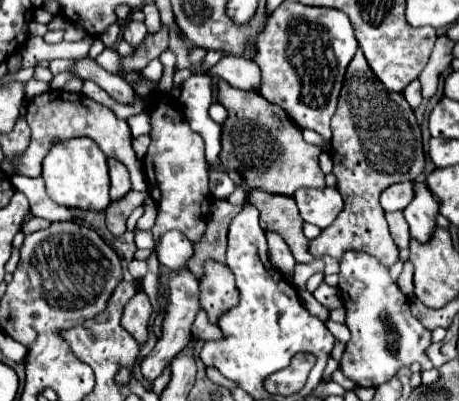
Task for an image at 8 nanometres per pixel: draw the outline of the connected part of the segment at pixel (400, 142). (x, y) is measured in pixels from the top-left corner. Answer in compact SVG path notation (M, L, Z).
M357 48L353 60L347 66L343 90L339 96L337 112L331 120L333 140L333 174L339 180L345 206L337 220L321 230L321 234L309 240L309 254L341 258L345 252L365 252L375 256L385 266L393 266L399 258L399 250L389 236L387 220L379 204L379 194L393 182L415 180L425 168L425 154L421 144L421 130L415 114L403 94L389 92L373 74L361 48Z

